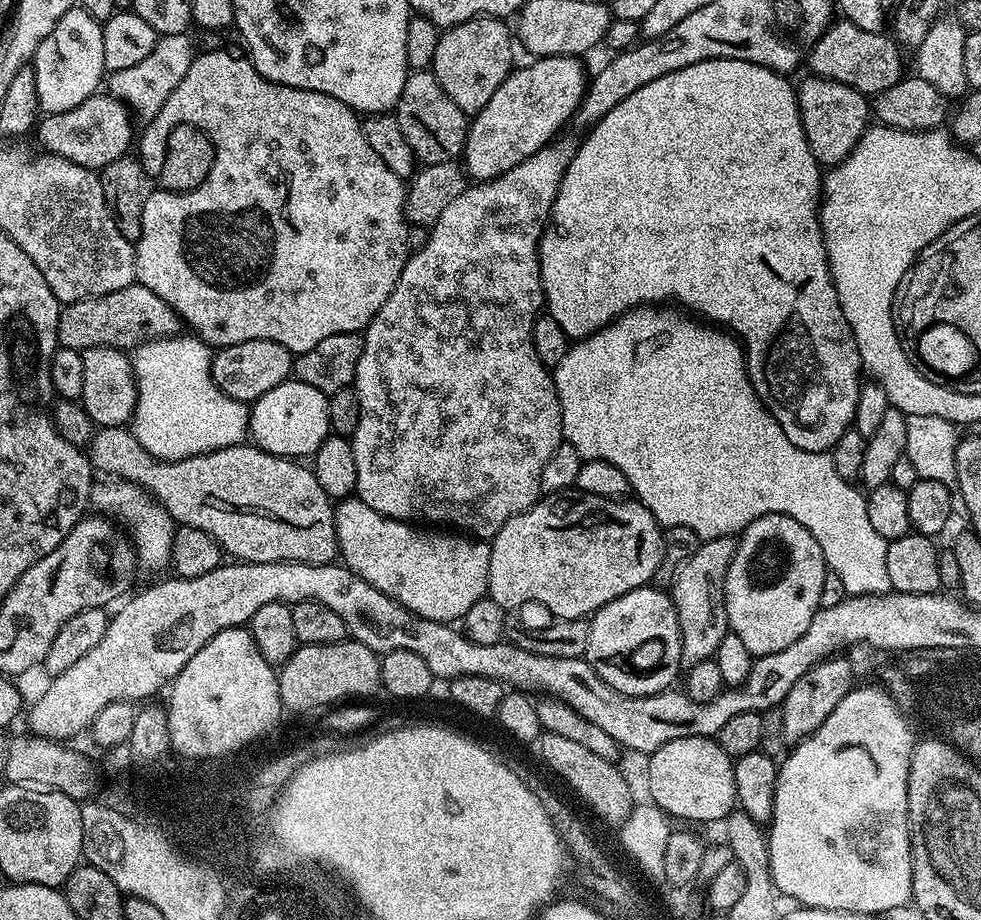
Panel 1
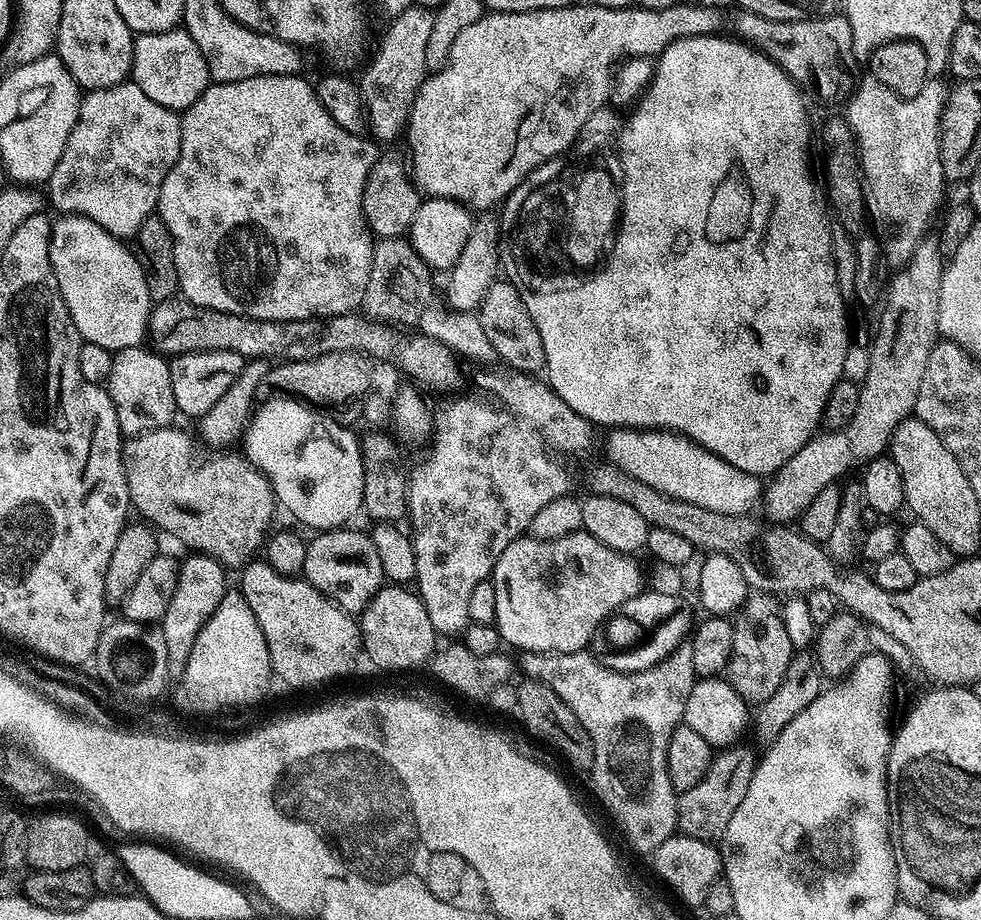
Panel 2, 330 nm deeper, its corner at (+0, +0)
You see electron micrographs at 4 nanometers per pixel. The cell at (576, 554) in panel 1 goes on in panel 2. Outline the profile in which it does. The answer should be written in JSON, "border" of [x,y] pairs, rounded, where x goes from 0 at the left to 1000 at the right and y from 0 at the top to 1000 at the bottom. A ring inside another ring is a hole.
{"border":[[[594,576],[568,587],[550,587],[541,580],[529,583],[512,598],[512,607],[508,607],[499,627],[508,658],[505,680],[511,697],[530,704],[531,710],[596,708],[608,695],[613,679],[631,663],[634,654],[642,654],[642,650],[657,642],[656,626],[644,609],[647,608],[641,601],[614,593],[610,585]]]}

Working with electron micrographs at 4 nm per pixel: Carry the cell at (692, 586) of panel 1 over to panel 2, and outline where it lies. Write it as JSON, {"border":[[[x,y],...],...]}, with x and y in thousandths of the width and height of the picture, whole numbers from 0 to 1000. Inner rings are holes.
{"border":[[[943,259],[930,273],[909,309],[907,304],[899,326],[901,340],[885,383],[885,401],[877,417],[875,447],[858,467],[840,467],[829,474],[813,493],[809,493],[809,498],[805,498],[805,502],[785,518],[777,535],[777,552],[779,548],[784,566],[795,572],[814,566],[826,546],[830,546],[842,528],[859,523],[863,513],[880,510],[888,500],[906,490],[911,467],[933,449],[936,420],[940,407],[944,407],[944,393],[948,393],[950,378],[956,372],[954,338],[963,290],[964,283],[959,277],[956,260]]]}

